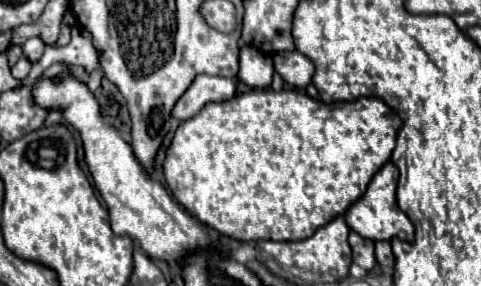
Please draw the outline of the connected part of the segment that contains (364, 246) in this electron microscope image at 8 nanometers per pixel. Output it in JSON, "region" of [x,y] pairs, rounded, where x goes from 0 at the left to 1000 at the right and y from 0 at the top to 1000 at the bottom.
{"region":[[[728,811],[728,860],[732,860],[732,888],[736,888],[736,923],[757,930],[757,937],[778,937],[782,895],[778,895],[778,846],[753,832],[744,811]]]}

